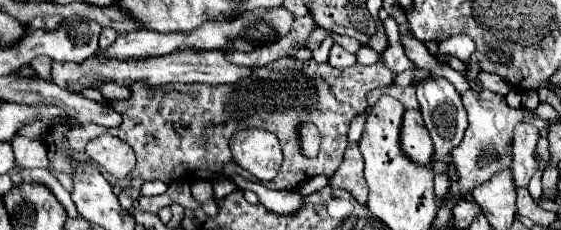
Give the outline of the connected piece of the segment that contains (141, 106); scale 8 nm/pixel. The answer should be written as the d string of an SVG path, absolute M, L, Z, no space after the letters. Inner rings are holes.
M280 57L264 67L256 67L252 77L236 81L236 85L192 85L198 93L168 93L162 87L152 87L144 83L132 83L132 95L126 101L114 101L114 109L124 117L124 123L118 129L104 129L98 125L86 127L60 127L58 135L46 135L48 157L52 167L64 173L72 173L72 161L90 161L86 155L86 143L102 133L110 133L124 143L128 143L136 153L136 167L124 179L116 179L106 171L104 177L110 185L128 187L130 177L142 177L144 181L160 179L164 183L174 181L202 181L202 179L220 179L238 173L246 179L252 175L240 165L234 163L228 141L234 131L240 129L240 121L250 109L252 123L260 125L274 133L282 145L284 161L280 173L272 181L262 181L268 189L296 189L308 177L326 175L332 177L338 165L342 163L344 149L348 145L348 127L350 121L362 113L366 103L366 93L376 87L388 87L394 81L396 73L388 69L382 61L376 65L354 65L348 69L336 69L328 63L316 61L298 61L294 57ZM304 123L314 123L320 131L322 143L314 159L306 157L300 151L298 129Z

